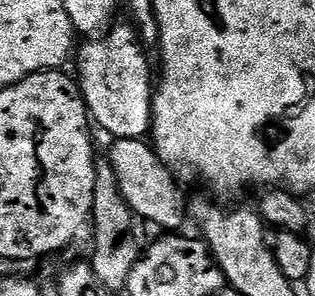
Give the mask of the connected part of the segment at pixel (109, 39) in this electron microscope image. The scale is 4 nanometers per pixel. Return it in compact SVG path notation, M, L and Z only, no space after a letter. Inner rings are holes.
M130 23L112 24L98 39L78 46L79 73L77 84L83 92L90 120L100 125L111 139L137 140L146 138L151 131L151 95L153 69L147 62L136 26Z

